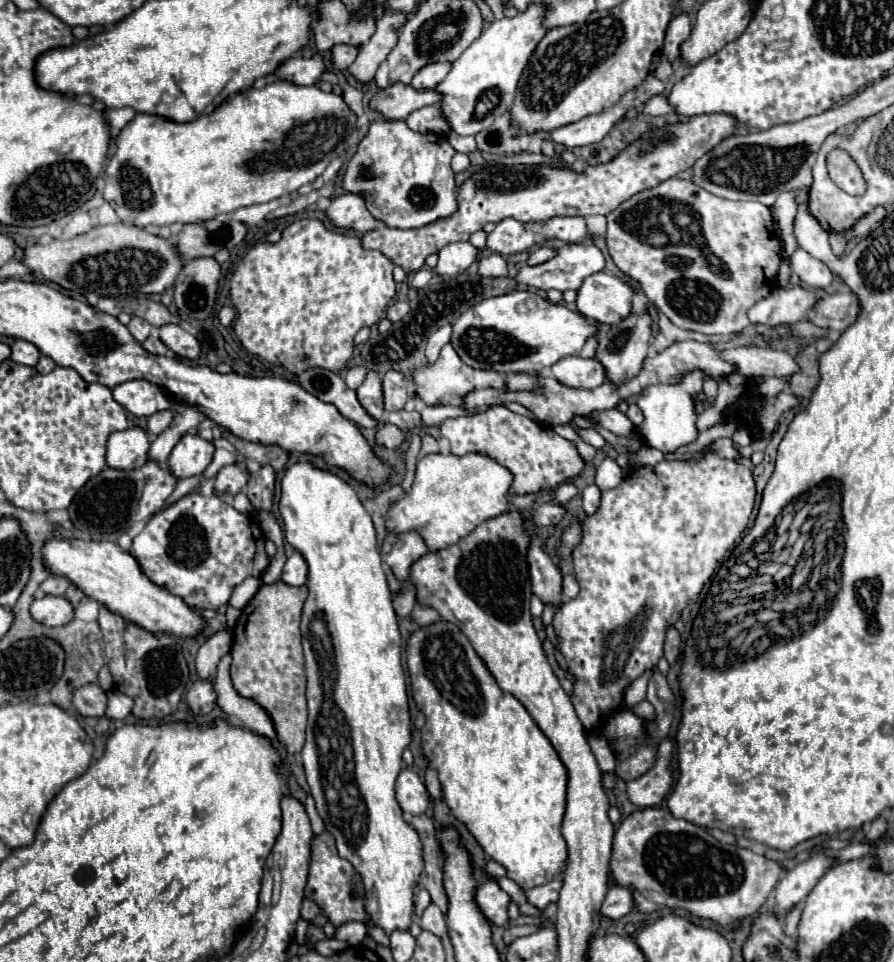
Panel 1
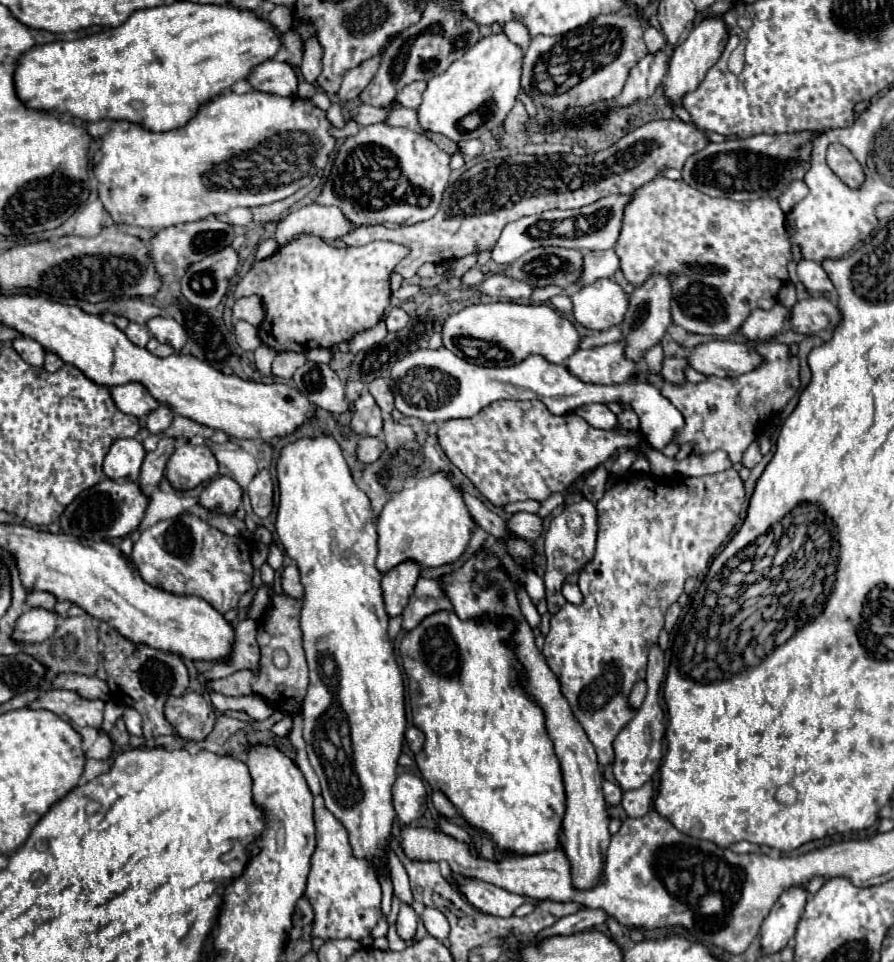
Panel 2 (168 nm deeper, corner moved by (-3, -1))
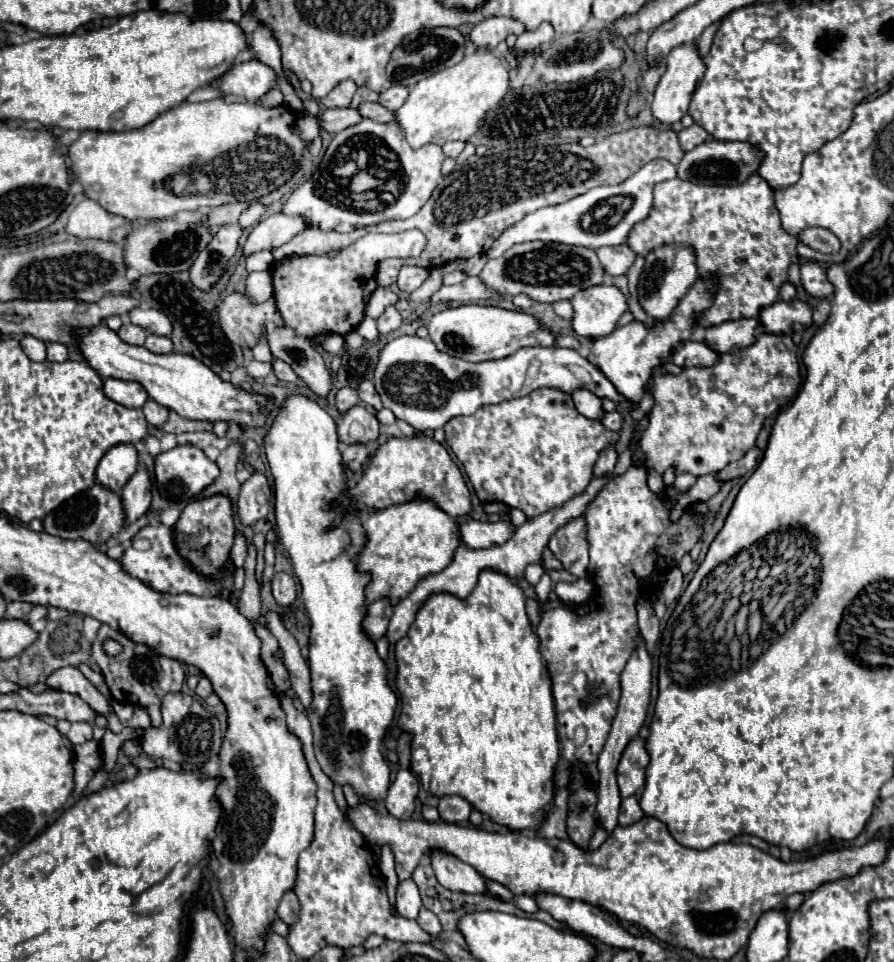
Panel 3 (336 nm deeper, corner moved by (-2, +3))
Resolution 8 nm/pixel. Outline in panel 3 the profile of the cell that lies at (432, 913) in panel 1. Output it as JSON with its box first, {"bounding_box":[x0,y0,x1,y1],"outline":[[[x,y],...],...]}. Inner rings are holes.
{"bounding_box":[416,908,442,936],"outline":[[[420,908],[420,914],[418,914],[416,922],[418,922],[418,926],[420,926],[424,932],[428,932],[428,934],[432,934],[432,936],[438,936],[438,934],[442,932],[442,926],[440,926],[440,920],[436,918],[436,914],[432,914],[432,912],[426,910],[426,908]]]}

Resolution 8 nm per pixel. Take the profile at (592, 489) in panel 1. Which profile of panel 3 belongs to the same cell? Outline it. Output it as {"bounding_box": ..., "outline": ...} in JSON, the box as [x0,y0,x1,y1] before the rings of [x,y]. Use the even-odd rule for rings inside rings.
{"bounding_box":[594,446,618,476],"outline":[[[606,446],[594,466],[594,476],[602,476],[606,472],[612,472],[614,470],[614,464],[616,464],[616,458],[618,458],[618,452],[614,446]]]}

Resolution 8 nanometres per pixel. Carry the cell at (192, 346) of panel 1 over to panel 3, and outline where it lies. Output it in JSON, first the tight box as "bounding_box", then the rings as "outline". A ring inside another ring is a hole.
{"bounding_box":[130,308,172,336],"outline":[[[134,308],[130,310],[130,322],[144,328],[150,334],[158,336],[170,336],[172,334],[172,324],[166,314],[160,314],[158,310],[144,310],[144,308]]]}

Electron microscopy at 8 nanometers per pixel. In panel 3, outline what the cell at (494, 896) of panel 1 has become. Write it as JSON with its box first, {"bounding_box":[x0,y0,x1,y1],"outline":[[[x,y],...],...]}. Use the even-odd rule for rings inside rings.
{"bounding_box":[430,850,486,894],"outline":[[[432,850],[430,860],[438,882],[444,888],[466,894],[486,894],[484,878],[470,864],[442,850]]]}

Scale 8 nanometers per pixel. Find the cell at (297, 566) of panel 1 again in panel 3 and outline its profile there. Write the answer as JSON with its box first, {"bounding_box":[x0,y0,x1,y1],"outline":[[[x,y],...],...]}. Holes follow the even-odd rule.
{"bounding_box":[272,572,296,608],"outline":[[[286,572],[274,574],[274,578],[272,578],[272,596],[274,596],[276,604],[282,606],[282,608],[288,608],[296,600],[296,584],[294,584],[290,574],[286,574]]]}

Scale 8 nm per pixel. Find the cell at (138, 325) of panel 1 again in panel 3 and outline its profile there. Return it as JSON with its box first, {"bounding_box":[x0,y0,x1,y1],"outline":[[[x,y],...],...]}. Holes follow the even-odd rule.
{"bounding_box":[118,324,146,346],"outline":[[[124,324],[124,326],[118,330],[118,336],[120,336],[126,344],[142,346],[142,344],[144,344],[144,338],[146,338],[146,332],[144,332],[140,326],[134,326],[134,324]]]}

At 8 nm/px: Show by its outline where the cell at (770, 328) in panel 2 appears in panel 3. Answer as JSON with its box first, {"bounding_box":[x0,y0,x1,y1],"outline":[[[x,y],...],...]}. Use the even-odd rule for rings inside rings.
{"bounding_box":[704,318,760,354],"outline":[[[740,318],[740,320],[730,320],[720,326],[710,326],[706,328],[704,342],[712,346],[718,354],[726,352],[736,352],[748,348],[756,338],[754,332],[760,326],[756,318]]]}

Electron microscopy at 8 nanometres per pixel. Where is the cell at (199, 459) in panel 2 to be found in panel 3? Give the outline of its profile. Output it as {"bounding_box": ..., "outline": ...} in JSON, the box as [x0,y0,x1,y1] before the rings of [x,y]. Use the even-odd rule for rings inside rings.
{"bounding_box":[154,444,220,502],"outline":[[[190,444],[176,446],[176,448],[168,450],[168,452],[162,452],[154,460],[154,482],[156,482],[156,488],[158,488],[162,498],[174,500],[174,502],[192,500],[206,486],[210,486],[218,478],[218,474],[220,474],[220,470],[218,470],[216,462],[208,460],[200,448],[190,446]]]}

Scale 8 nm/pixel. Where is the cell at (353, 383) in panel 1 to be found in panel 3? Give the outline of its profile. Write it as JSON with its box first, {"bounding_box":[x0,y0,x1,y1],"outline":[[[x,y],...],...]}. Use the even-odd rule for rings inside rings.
{"bounding_box":[336,386,358,414],"outline":[[[346,386],[346,388],[340,388],[340,390],[336,392],[336,408],[338,408],[340,414],[348,412],[348,410],[350,410],[352,406],[356,406],[356,404],[358,404],[358,394],[356,394],[354,388]]]}

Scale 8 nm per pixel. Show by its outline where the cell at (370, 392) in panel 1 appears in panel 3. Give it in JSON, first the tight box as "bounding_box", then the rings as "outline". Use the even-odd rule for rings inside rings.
{"bounding_box":[338,406,378,444],"outline":[[[364,406],[350,408],[338,422],[338,440],[344,444],[368,444],[378,438],[378,420]]]}

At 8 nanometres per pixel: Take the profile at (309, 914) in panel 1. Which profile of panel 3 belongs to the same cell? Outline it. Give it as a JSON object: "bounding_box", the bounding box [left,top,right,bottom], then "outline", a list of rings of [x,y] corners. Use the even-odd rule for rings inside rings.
{"bounding_box":[276,890,300,926],"outline":[[[288,890],[288,892],[282,896],[282,900],[280,900],[278,908],[276,908],[276,914],[278,914],[280,920],[284,920],[284,922],[290,926],[290,924],[294,924],[294,922],[298,920],[298,912],[300,912],[298,898],[296,898],[296,894],[294,894],[292,890]]]}

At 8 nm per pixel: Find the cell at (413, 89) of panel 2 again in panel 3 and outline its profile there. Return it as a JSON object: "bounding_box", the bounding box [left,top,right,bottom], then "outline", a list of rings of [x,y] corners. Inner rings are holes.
{"bounding_box":[378,86,408,112],"outline":[[[392,86],[392,88],[388,88],[380,94],[378,104],[382,104],[384,108],[394,112],[406,102],[406,98],[408,98],[408,88],[406,86]]]}

